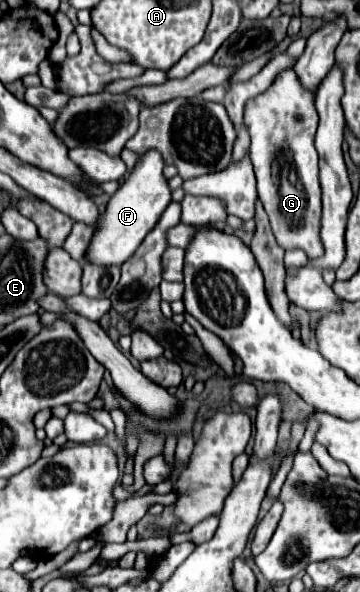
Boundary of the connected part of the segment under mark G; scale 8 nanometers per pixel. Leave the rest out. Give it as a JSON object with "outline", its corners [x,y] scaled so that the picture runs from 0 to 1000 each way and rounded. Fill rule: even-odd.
{"outline":[[[814,117],[786,120],[769,137],[719,164],[697,167],[681,181],[681,208],[692,215],[697,228],[697,272],[708,282],[714,296],[714,323],[719,336],[747,363],[758,397],[769,410],[797,424],[797,421],[836,421],[853,427],[858,441],[881,438],[897,431],[892,417],[892,316],[886,316],[886,299],[881,299],[881,252],[869,245],[875,238],[875,218],[881,218],[881,188],[869,174],[875,160],[836,147],[825,127]]]}

